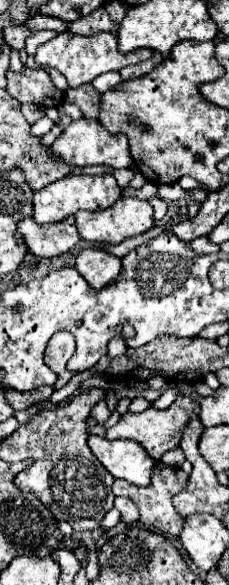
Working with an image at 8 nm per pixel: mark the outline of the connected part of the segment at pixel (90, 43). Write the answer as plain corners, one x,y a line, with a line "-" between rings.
62,32
56,38
52,38
50,42
38,46
38,52
36,52
36,64
56,68
60,74
64,74
64,78
68,80
70,86
88,84
104,72
120,70
128,64
136,64
136,62
148,60
148,58
152,58
152,50
148,50
148,48
140,48
136,52
122,54
116,46
116,36
112,32
100,32
94,36
76,36
70,32

